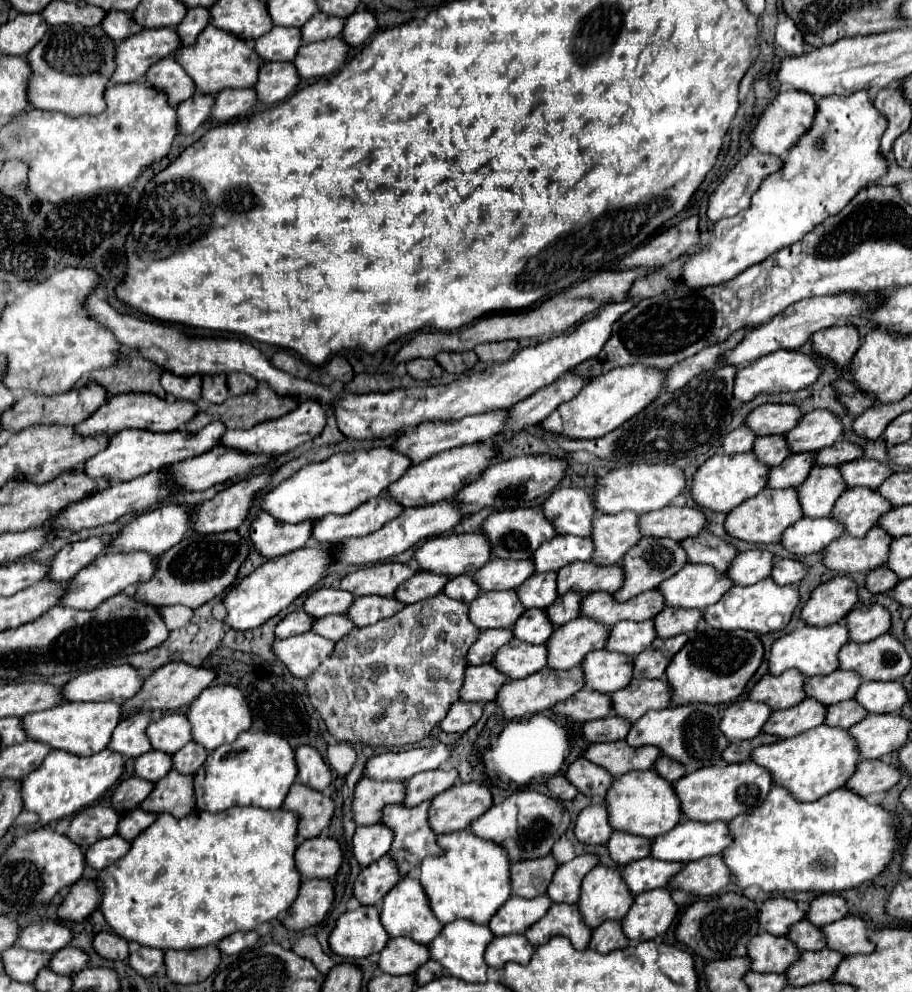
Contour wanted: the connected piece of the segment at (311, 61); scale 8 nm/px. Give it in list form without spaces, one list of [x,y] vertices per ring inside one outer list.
[[[329,38],[321,42],[303,44],[293,64],[297,66],[297,72],[301,78],[315,78],[315,76],[327,76],[337,72],[347,56],[349,56],[349,44],[341,38]]]

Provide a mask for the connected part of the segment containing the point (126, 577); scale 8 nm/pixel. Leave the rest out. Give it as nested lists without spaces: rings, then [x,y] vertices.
[[[143,550],[129,552],[129,554],[103,554],[95,562],[91,562],[87,568],[83,568],[69,582],[69,590],[63,598],[63,606],[71,606],[71,608],[79,608],[79,610],[93,610],[95,606],[99,606],[107,598],[111,598],[119,592],[125,592],[129,588],[135,588],[141,582],[149,580],[159,566],[159,558],[161,556],[145,554]]]

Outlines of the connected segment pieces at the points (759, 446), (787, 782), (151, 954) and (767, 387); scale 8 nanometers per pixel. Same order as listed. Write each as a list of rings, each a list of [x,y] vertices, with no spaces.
[[[783,434],[759,436],[755,446],[753,446],[753,452],[767,466],[779,466],[787,456],[791,456],[791,450],[789,450],[787,440],[785,440]]]
[[[827,724],[815,726],[795,738],[779,740],[775,744],[753,750],[753,762],[771,772],[773,784],[787,788],[801,802],[813,802],[837,788],[843,788],[853,776],[859,758],[857,742],[853,742],[851,734]]]
[[[139,946],[129,956],[129,966],[137,970],[141,976],[153,976],[165,962],[163,950],[149,950],[147,946]]]
[[[777,350],[769,356],[757,358],[753,364],[739,368],[735,376],[735,398],[741,402],[749,402],[763,394],[783,394],[783,392],[797,392],[817,382],[821,376],[821,364],[813,360],[811,356],[799,352],[799,350]]]

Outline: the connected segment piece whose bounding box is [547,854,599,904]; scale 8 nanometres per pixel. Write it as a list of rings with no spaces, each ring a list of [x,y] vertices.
[[[581,854],[567,864],[561,864],[553,876],[553,882],[547,888],[547,896],[553,902],[579,902],[583,878],[599,864],[597,854]]]

